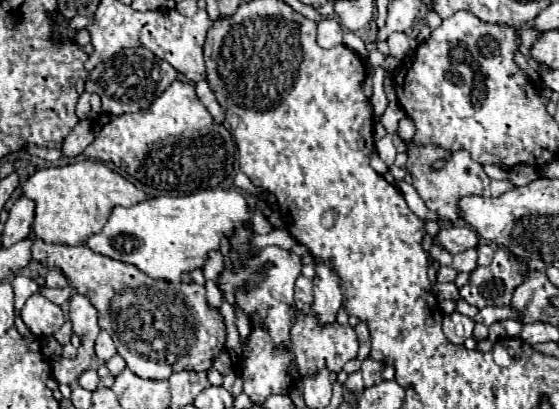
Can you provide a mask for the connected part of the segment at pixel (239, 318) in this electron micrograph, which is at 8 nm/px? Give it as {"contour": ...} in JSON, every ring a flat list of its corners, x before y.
{"contour":[[241,310,235,311,235,324,241,340,246,340,250,334,251,326,249,318]]}

